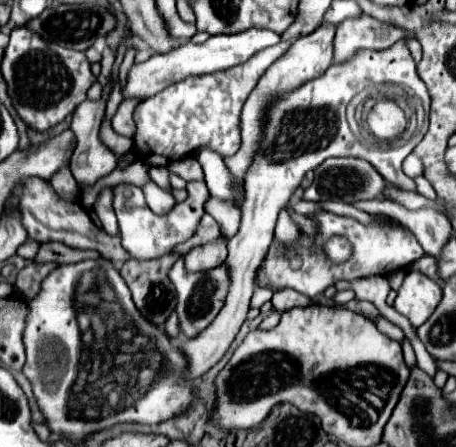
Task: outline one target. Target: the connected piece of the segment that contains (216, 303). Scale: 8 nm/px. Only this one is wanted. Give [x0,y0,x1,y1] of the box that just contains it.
[170,259,230,337]

